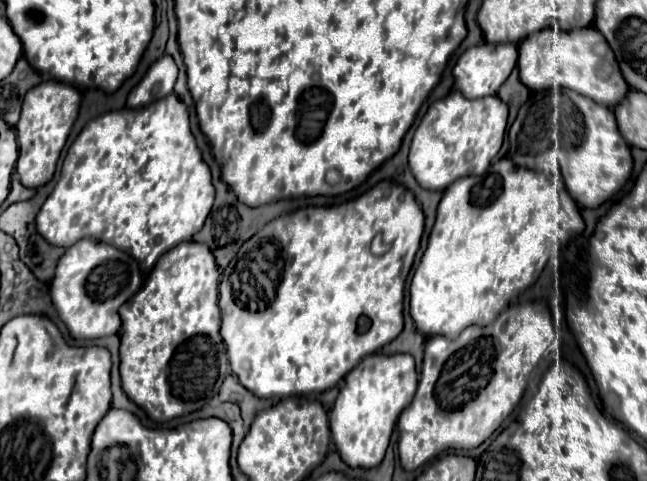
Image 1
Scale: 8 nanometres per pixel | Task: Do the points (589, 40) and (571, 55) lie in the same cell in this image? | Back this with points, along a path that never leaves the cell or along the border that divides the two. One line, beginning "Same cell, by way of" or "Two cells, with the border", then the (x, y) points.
Same cell, by way of (574, 58)

